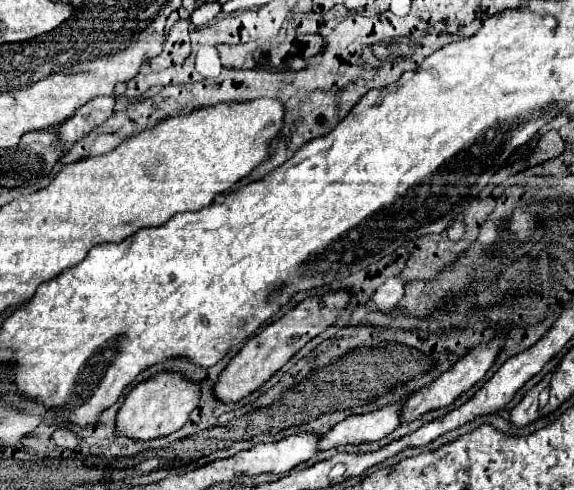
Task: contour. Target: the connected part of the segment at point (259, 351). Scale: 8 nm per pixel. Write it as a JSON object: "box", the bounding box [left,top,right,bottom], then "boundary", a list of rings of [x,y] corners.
{"box":[214,292,352,404],"boundary":[[[330,292],[314,298],[306,298],[294,310],[290,310],[284,318],[266,326],[260,334],[250,338],[244,348],[230,360],[230,364],[220,372],[214,382],[214,396],[224,404],[234,404],[258,390],[266,380],[270,380],[308,340],[324,332],[334,324],[334,320],[346,310],[352,300],[350,292]]]}

